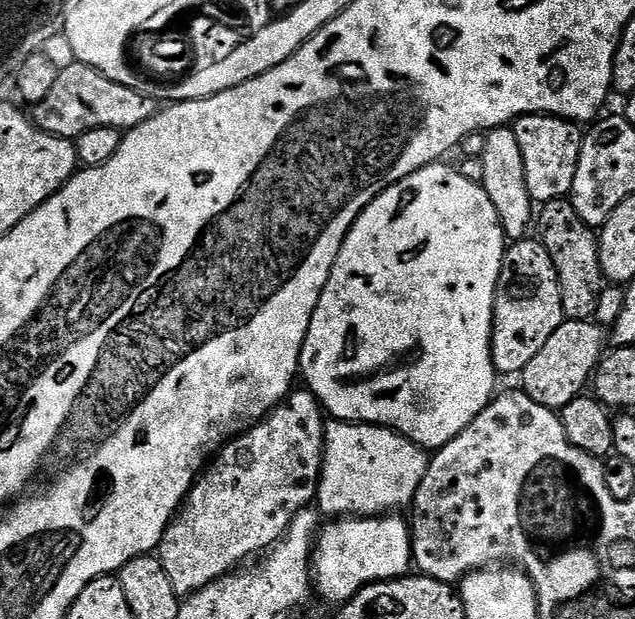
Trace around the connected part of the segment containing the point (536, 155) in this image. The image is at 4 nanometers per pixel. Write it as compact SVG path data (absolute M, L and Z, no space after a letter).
M526 114L523 118L513 123L512 129L516 132L516 140L520 143L520 153L524 156L524 180L528 180L528 196L535 204L551 202L557 198L566 198L572 188L572 180L576 180L576 164L580 160L580 148L582 147L583 131L579 123L570 122L567 118L557 118L554 114Z

